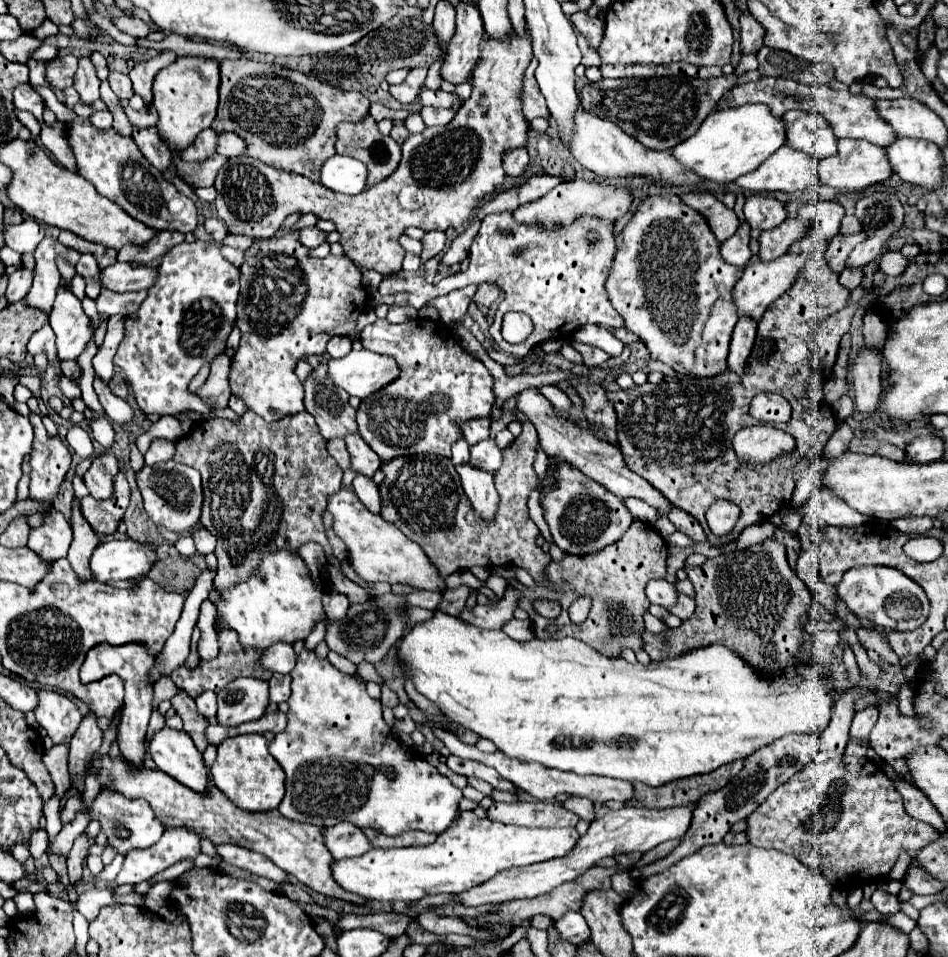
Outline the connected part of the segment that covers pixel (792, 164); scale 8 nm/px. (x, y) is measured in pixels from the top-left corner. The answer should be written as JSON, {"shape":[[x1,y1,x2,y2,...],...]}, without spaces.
{"shape":[[784,145,750,175,738,177,736,183,752,193,796,193,820,183,814,165,814,157,806,157,806,153,798,153]]}

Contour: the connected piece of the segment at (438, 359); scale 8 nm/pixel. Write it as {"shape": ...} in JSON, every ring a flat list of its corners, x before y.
{"shape":[[376,319,374,323,362,329,362,347,376,351,380,355,388,355,398,363,400,377,382,387,378,393,372,393,362,399,358,407,358,429,360,437,380,455,382,461,392,461,404,455,416,453,434,453,442,457,450,457,450,447,462,437,462,425,476,417,488,417,490,405,494,401,492,395,492,375,488,369,468,355,452,331,446,327,425,327,423,322,416,319,404,323,390,323,386,319]]}

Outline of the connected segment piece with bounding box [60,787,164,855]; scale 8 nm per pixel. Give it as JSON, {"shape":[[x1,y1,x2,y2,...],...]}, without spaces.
{"shape":[[106,787,100,789,100,793,96,795,96,799,92,801,90,807,86,807,82,795,70,793,66,797,66,805,60,811,60,821,70,823,78,813,86,813,90,819,100,821,100,831,106,835,108,845,114,847,118,855,126,855,130,849,146,849,150,845,154,845,160,839,160,835,164,833,164,825,154,817,154,811,150,809,150,805,146,805,146,801,126,799]]}

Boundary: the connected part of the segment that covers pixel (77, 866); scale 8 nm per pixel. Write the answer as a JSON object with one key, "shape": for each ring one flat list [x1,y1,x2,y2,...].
{"shape":[[82,833,82,835,78,837,78,841,74,841,72,851,68,853,66,865,68,865,68,879,70,879,72,885,78,885,78,881,82,879,82,863,84,863,84,859,86,859,88,847,90,847,92,843,94,843,94,841,86,839,86,833]]}

